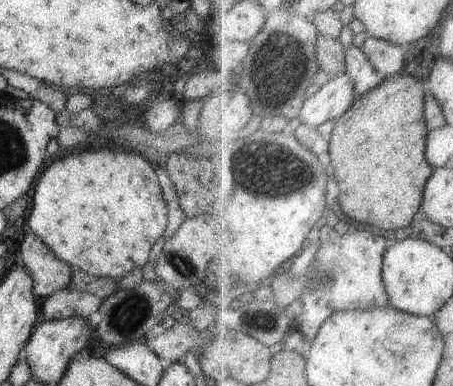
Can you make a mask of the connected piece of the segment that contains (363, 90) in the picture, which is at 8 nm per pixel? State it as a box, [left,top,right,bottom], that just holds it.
[345,45,388,99]

